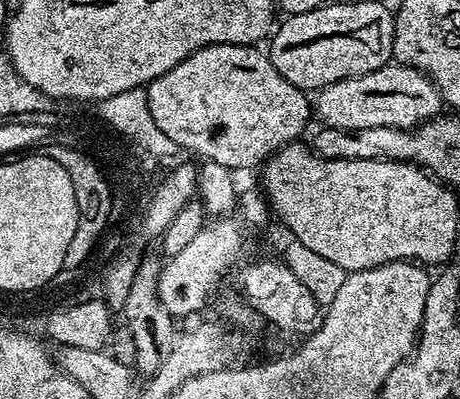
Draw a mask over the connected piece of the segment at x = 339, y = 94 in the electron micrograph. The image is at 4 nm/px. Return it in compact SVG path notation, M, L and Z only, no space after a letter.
M387 64L376 72L364 76L352 76L336 84L325 86L312 98L312 114L322 121L323 127L341 130L356 128L400 128L412 130L422 122L428 122L443 113L444 103L438 87L427 74L421 74L414 66Z

